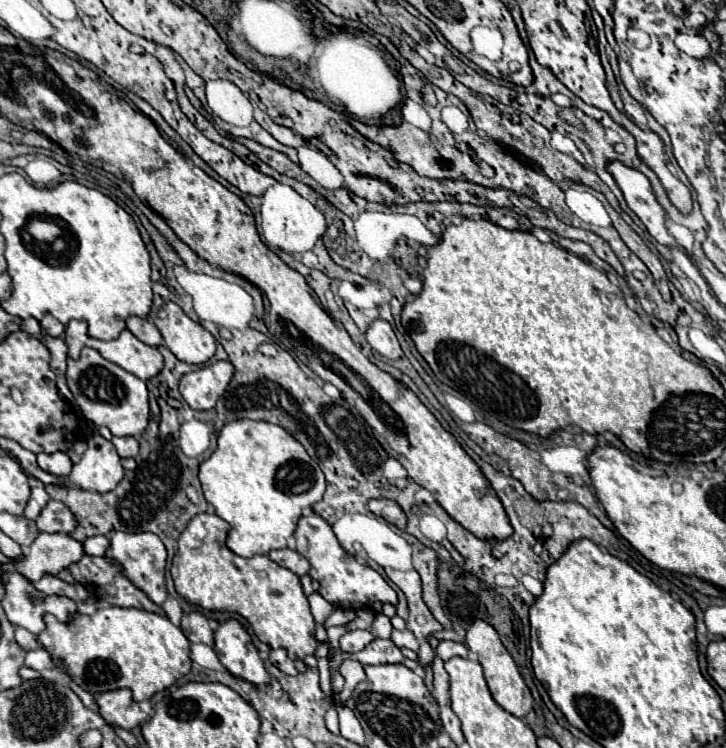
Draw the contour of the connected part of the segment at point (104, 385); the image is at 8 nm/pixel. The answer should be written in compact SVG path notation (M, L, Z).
M85 347L77 359L67 355L65 383L73 393L75 407L79 413L93 421L97 427L107 427L113 435L141 437L149 421L149 403L147 403L147 385L133 373L101 357L97 349Z

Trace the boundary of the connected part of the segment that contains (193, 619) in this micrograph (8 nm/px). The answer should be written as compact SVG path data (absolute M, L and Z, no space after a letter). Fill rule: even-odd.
M199 611L185 615L181 629L191 643L205 643L213 647L213 629L209 627L209 621Z

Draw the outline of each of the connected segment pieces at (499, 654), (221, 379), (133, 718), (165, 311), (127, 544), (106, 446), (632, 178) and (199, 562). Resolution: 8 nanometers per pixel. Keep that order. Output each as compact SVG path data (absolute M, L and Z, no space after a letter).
M479 619L479 621L475 621L475 623L469 627L465 643L479 655L479 663L481 663L481 667L483 667L483 671L485 671L485 679L487 679L487 685L489 685L489 691L491 691L493 699L495 699L507 713L511 713L511 715L515 715L515 717L519 717L519 719L525 719L527 713L529 713L531 707L533 707L533 697L531 697L531 693L529 693L529 687L527 687L525 681L523 681L523 677L521 677L521 673L519 673L519 669L517 669L513 657L509 655L509 651L507 651L505 645L501 643L497 631L495 631L489 623L485 623L485 621Z
M229 361L211 363L183 375L179 381L179 393L191 409L209 411L215 407L217 399L227 389L231 377L233 365Z
M115 689L115 691L105 691L97 699L99 715L109 723L117 725L121 729L131 731L133 727L141 725L147 721L147 713L139 709L139 705L133 701L129 689Z
M165 303L157 311L153 323L161 331L165 347L179 361L203 365L215 355L215 337L205 327L189 319L179 305Z
M113 531L111 537L111 547L107 551L107 557L119 561L125 569L125 575L143 589L151 601L161 605L167 599L167 589L165 589L165 561L167 561L167 551L163 541L155 533L121 533Z
M93 433L87 439L87 451L83 453L81 461L73 465L71 483L75 487L107 493L113 491L119 481L123 479L123 467L113 443L103 439L99 433Z
M613 161L609 163L607 167L611 171L611 175L615 177L615 181L619 183L623 195L625 195L625 201L629 203L629 207L635 211L635 215L645 223L647 231L661 243L661 245L667 245L667 247L679 247L679 243L675 241L675 237L667 231L667 225L665 225L665 211L663 207L659 207L659 201L655 199L655 193L651 189L651 183L649 179L631 169L631 167L625 167L621 161Z
M199 513L187 523L179 535L179 547L171 563L171 577L179 597L211 613L229 611L241 615L249 621L259 641L271 649L287 649L293 661L313 655L317 649L317 641L313 639L315 621L299 577L273 563L267 555L249 559L235 555L225 545L227 533L229 523L211 513Z

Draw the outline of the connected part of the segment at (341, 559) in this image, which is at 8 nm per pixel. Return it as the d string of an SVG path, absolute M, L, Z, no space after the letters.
M311 513L309 517L301 517L297 523L297 529L295 529L295 541L297 541L295 551L301 553L311 563L311 571L309 571L311 579L319 581L319 585L321 585L317 589L317 593L333 607L367 609L375 601L397 605L397 593L391 589L391 585L387 581L383 581L383 577L375 569L371 569L369 565L361 565L355 557L345 553L345 549L339 545L337 537L335 537L331 525L323 517L319 517L315 513Z

